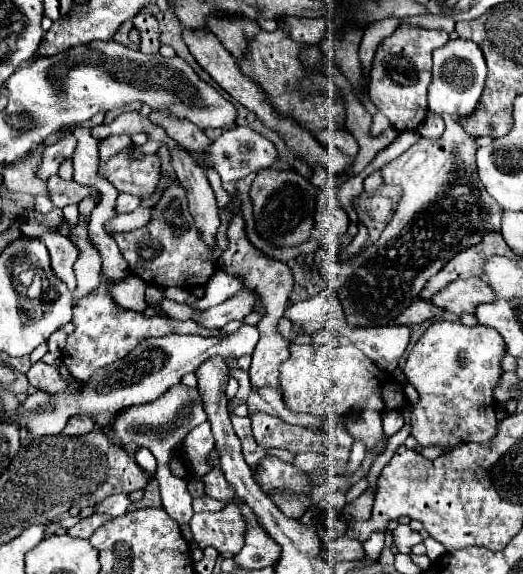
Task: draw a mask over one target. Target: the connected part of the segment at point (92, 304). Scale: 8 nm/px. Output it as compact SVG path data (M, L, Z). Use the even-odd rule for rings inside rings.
M103 281L99 289L95 289L91 295L83 297L73 307L73 323L75 331L67 337L67 345L63 349L63 363L69 369L71 377L83 381L89 379L91 373L95 373L99 367L113 363L115 359L121 359L131 349L135 349L143 339L149 337L161 337L169 333L188 333L205 337L224 338L227 336L221 329L206 329L195 325L194 321L177 321L169 317L145 317L135 311L123 311L107 293L107 283Z

